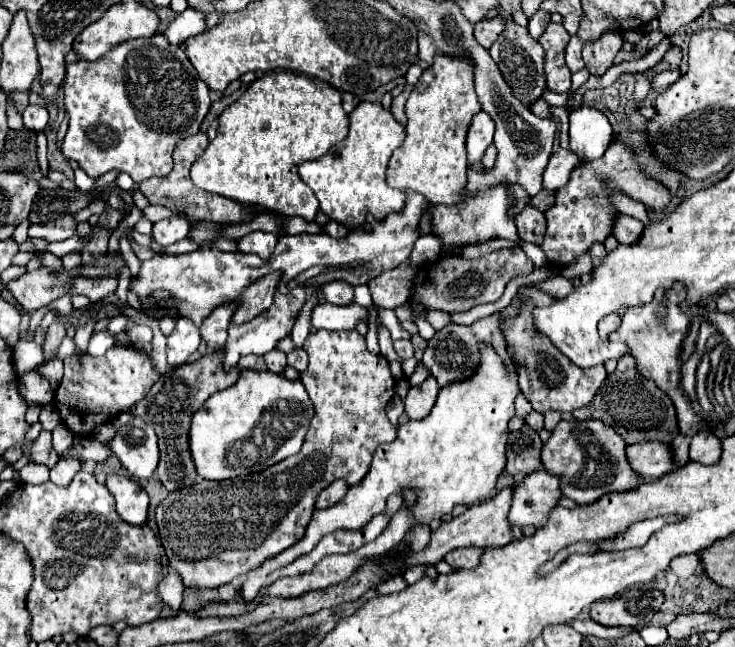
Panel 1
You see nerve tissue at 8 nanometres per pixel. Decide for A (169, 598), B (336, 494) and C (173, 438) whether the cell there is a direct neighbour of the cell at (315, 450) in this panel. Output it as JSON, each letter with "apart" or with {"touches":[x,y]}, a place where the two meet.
{"A":{"touches":[179,576]},"B":{"touches":[327,486]},"C":{"touches":[184,487]}}

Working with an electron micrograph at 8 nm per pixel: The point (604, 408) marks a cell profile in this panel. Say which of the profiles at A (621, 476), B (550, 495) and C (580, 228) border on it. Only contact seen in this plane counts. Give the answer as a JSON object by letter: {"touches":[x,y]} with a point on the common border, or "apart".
{"A":{"touches":[606,424]},"B":"apart","C":"apart"}

